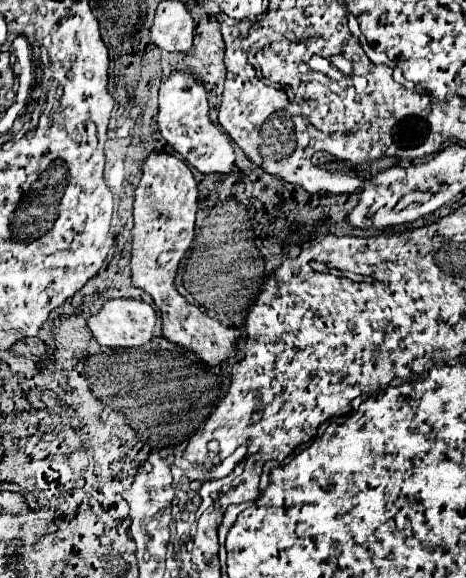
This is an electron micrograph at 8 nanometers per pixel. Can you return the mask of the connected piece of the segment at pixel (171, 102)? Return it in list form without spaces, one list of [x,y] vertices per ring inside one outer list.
[[[173,74],[167,82],[161,84],[157,126],[159,126],[161,136],[167,140],[167,144],[175,152],[179,152],[183,156],[183,160],[187,160],[199,172],[203,172],[203,174],[209,174],[209,172],[227,174],[235,168],[235,154],[233,154],[231,138],[211,122],[207,92],[191,76]]]

